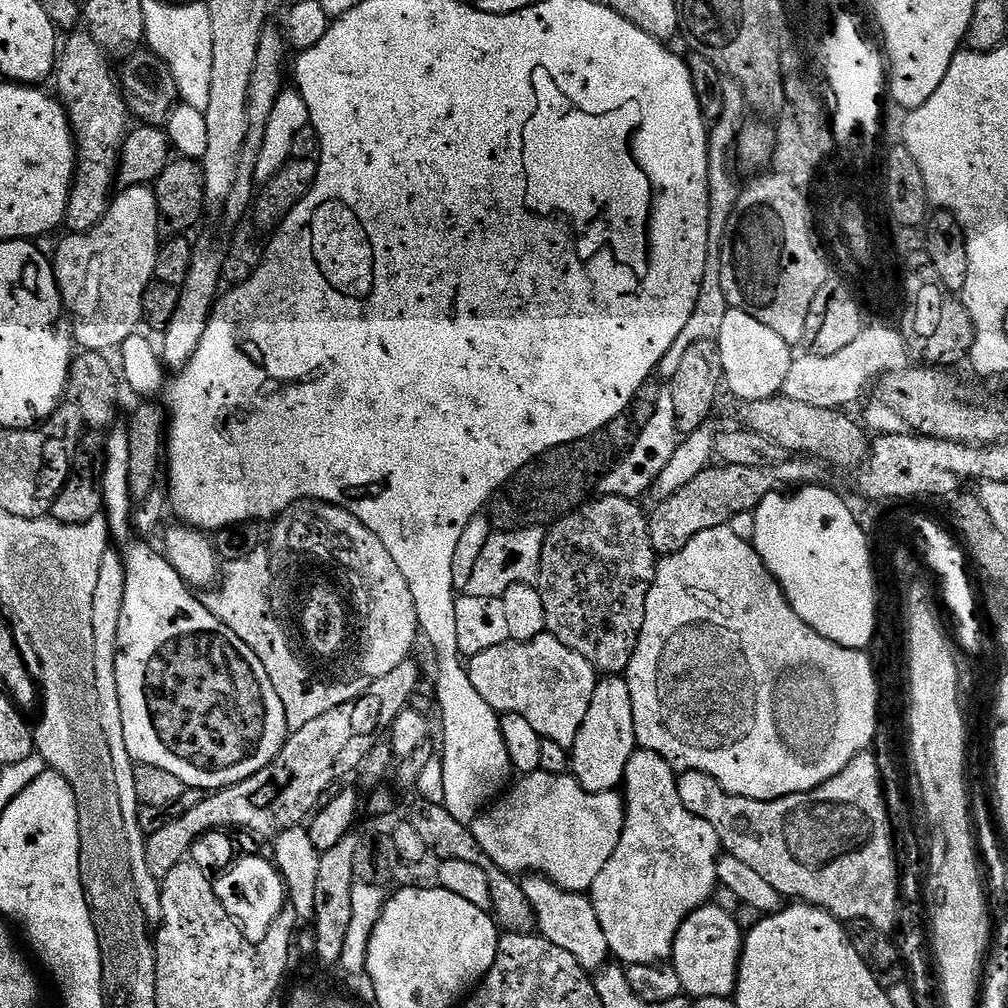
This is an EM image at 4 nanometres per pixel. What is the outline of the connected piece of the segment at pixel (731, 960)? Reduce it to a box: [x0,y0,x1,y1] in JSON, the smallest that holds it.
[671,906,742,998]

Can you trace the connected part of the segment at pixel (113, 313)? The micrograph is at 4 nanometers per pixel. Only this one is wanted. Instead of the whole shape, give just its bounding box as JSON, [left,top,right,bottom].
[54,186,162,354]

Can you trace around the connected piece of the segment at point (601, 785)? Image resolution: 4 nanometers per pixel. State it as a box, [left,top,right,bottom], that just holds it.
[570,674,638,792]

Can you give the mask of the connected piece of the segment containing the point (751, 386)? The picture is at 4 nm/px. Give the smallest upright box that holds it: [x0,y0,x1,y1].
[718,307,794,402]

